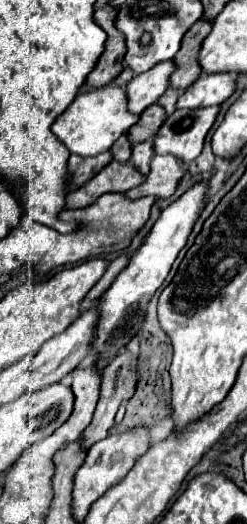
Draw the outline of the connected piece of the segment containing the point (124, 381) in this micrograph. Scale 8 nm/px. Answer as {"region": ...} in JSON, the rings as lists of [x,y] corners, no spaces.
{"region":[[[139,340],[133,342],[115,358],[105,370],[101,378],[101,398],[97,402],[97,410],[93,422],[83,432],[83,444],[89,450],[95,442],[107,436],[109,428],[113,426],[115,412],[125,398],[133,396],[135,390],[135,370],[133,360],[139,356]]]}

